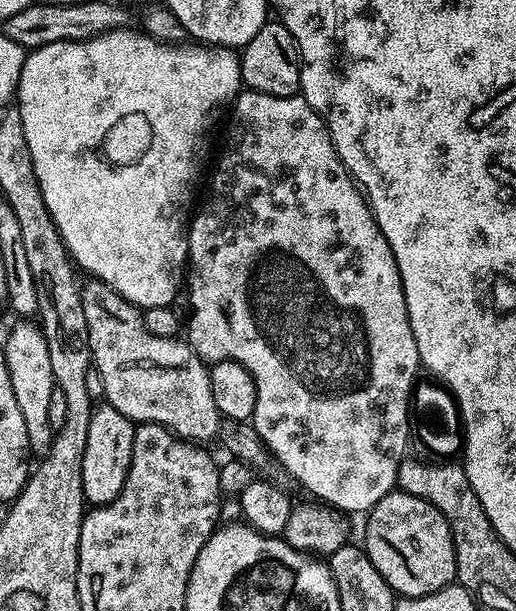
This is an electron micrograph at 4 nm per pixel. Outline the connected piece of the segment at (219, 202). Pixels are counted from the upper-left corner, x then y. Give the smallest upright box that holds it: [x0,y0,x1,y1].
[186,88,422,515]

